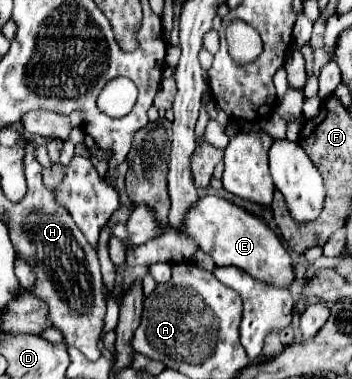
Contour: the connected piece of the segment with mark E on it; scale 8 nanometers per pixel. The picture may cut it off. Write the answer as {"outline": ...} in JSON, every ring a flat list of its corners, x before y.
{"outline":[[205,195,199,199,195,207,185,217,185,225,181,229,189,237,193,237,207,255,213,257,215,265,233,265,249,273,253,279,263,281,273,287,289,289,289,285,295,281,295,267,289,251,283,247,281,239,273,229,267,227,265,221,259,217,247,213,245,209,237,207,235,203,215,197,215,195]]}

